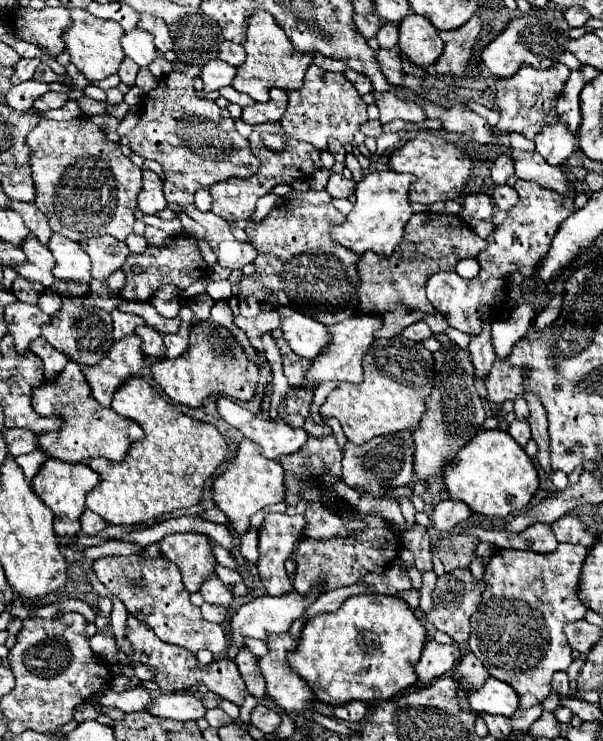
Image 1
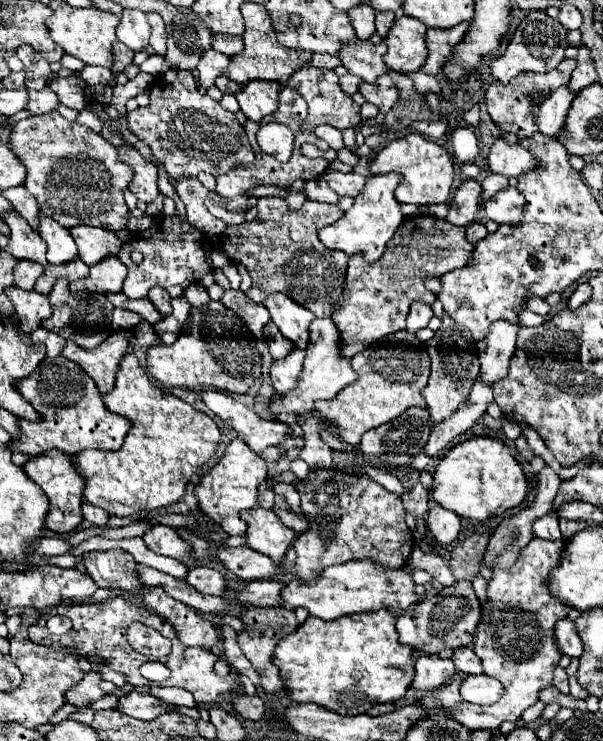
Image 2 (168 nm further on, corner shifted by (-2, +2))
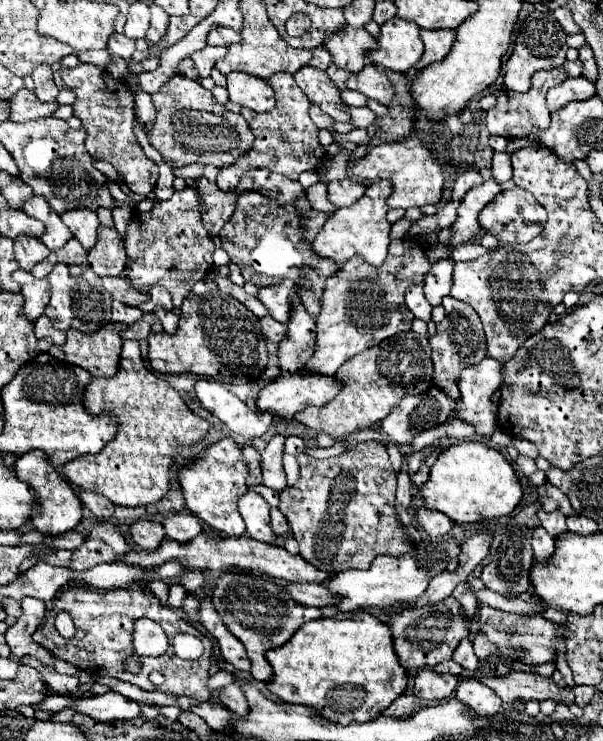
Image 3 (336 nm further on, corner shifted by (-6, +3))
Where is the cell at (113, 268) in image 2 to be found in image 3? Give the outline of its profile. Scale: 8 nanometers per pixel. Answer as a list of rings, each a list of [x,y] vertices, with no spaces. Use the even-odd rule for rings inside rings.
[[[99,226],[97,244],[85,258],[85,268],[91,268],[99,276],[119,276],[127,264],[127,252],[121,234],[115,228]]]

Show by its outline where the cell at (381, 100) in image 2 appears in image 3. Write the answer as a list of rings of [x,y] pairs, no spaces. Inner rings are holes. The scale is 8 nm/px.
[[[367,64],[361,72],[351,74],[347,78],[345,86],[349,90],[365,94],[371,100],[377,100],[383,106],[387,106],[393,98],[393,86],[391,86],[389,78],[383,72],[379,72],[373,64]]]

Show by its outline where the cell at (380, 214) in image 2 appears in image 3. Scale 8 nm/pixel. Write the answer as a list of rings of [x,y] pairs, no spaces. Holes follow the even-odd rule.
[[[381,180],[371,184],[365,194],[347,208],[337,208],[335,212],[329,214],[327,222],[323,224],[323,228],[317,232],[311,248],[315,254],[329,258],[337,264],[343,264],[345,260],[353,258],[353,256],[361,256],[365,258],[369,264],[373,266],[381,266],[385,262],[387,256],[387,246],[389,246],[389,230],[391,224],[387,222],[387,198],[391,194],[391,182],[389,180]]]

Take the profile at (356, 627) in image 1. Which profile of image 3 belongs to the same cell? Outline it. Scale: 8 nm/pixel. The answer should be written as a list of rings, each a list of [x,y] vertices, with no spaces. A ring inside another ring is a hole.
[[[339,612],[337,616],[333,616],[333,618],[319,618],[319,620],[313,620],[313,622],[307,622],[305,626],[301,626],[295,634],[293,634],[293,638],[289,640],[289,642],[285,642],[283,646],[279,646],[279,648],[275,648],[275,650],[267,650],[267,660],[269,660],[269,664],[271,664],[271,668],[273,668],[273,678],[269,680],[269,684],[267,684],[267,688],[269,688],[269,692],[271,694],[275,694],[277,698],[281,698],[283,702],[289,702],[289,704],[301,704],[301,706],[309,706],[309,708],[315,708],[317,712],[319,712],[319,716],[321,718],[317,718],[317,720],[329,720],[329,722],[335,722],[335,724],[353,724],[353,722],[369,722],[369,720],[375,720],[397,696],[401,696],[401,692],[405,690],[405,686],[407,686],[407,674],[405,674],[405,670],[401,668],[401,664],[399,664],[399,660],[397,660],[397,656],[395,656],[395,650],[393,650],[393,636],[391,636],[391,630],[389,630],[389,626],[387,624],[383,624],[381,620],[377,620],[375,616],[371,616],[371,614],[367,614],[367,612]]]

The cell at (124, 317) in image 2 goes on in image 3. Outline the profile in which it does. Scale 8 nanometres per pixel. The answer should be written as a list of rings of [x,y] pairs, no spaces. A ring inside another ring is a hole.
[[[113,300],[113,316],[111,316],[111,320],[113,320],[113,322],[133,324],[133,322],[137,322],[141,316],[143,316],[143,312],[141,312],[139,308],[125,306],[125,304],[121,304],[121,302],[115,302],[115,300]]]

